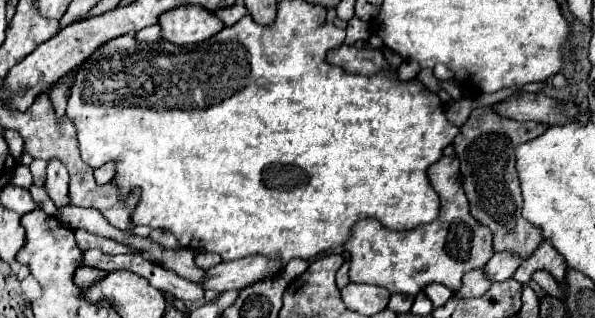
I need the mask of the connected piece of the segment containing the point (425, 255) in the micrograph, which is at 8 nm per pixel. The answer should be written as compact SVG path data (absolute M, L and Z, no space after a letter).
M442 157L428 169L428 179L432 189L440 197L440 215L426 225L408 229L408 231L392 231L380 225L376 219L360 219L354 223L348 241L344 243L344 249L350 253L350 279L352 283L370 283L370 285L380 285L386 287L390 293L406 293L406 295L416 295L422 291L428 283L442 283L452 291L458 291L462 285L462 275L472 271L472 269L482 269L488 259L494 255L492 251L492 233L488 227L480 225L468 211L468 199L462 191L460 185L460 165L456 157Z

